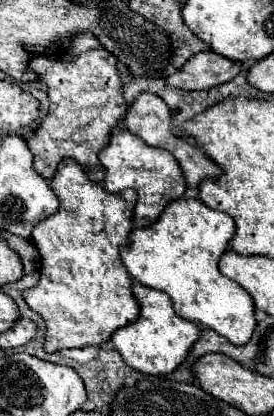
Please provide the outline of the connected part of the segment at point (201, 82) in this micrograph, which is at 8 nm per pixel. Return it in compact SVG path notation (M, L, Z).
M206 51L194 55L182 69L170 75L166 79L166 85L186 91L202 91L232 81L238 75L238 71L240 71L238 61L230 61L222 55L214 55L214 51Z

